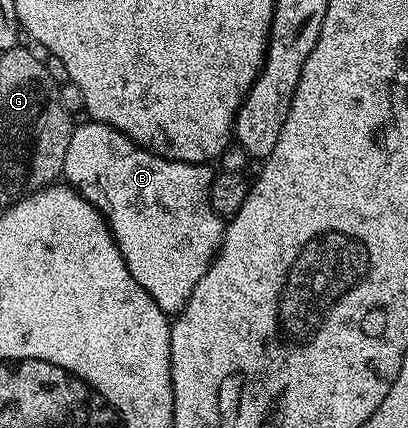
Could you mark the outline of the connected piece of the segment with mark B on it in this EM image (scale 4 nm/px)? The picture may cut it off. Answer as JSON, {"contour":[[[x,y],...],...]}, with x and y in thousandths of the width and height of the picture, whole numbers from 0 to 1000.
{"contour":[[[211,280],[203,294],[184,292],[167,327],[167,355],[157,364],[152,416],[250,493],[270,526],[270,544],[314,617],[324,654],[333,654],[333,664],[343,664],[343,673],[353,673],[353,682],[382,701],[407,736],[434,738],[461,710],[480,664],[490,664],[510,636],[544,570],[549,514],[515,474],[520,397],[505,383],[412,374],[368,350],[321,341],[311,313],[297,313],[252,285]]]}

